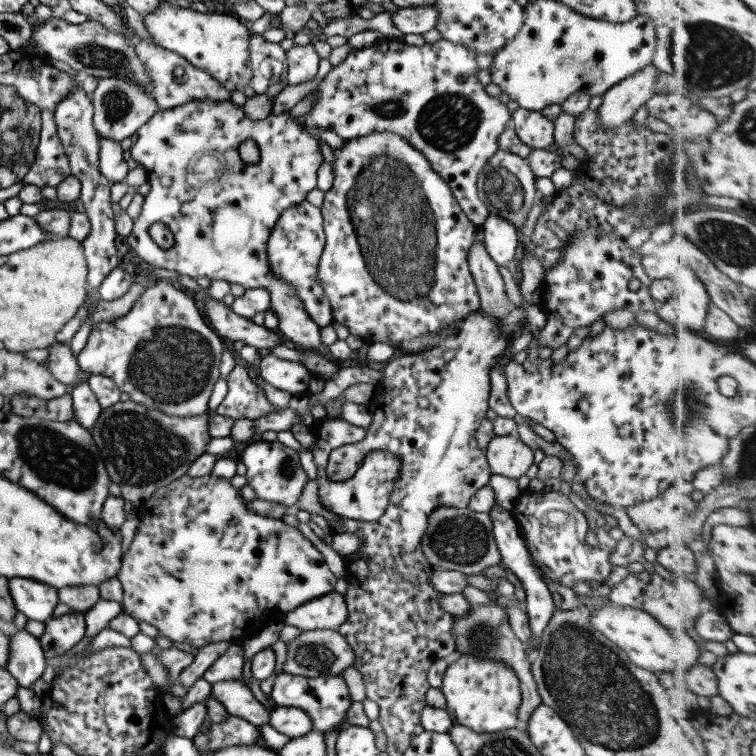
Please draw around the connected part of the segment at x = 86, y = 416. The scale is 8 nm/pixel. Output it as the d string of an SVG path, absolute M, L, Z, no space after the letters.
M87 381L78 383L70 393L73 409L73 421L81 428L90 429L102 411L92 390L87 386Z

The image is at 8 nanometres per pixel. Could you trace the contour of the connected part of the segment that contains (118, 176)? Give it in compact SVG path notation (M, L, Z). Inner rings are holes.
M99 136L98 169L109 183L119 183L127 174L127 165L123 160L119 143Z

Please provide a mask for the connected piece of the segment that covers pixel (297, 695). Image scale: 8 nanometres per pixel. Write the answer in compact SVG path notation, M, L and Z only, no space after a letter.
M280 673L273 676L273 687L267 695L276 707L299 708L311 719L311 729L317 733L331 733L336 730L346 713L351 707L352 701L341 675L306 678Z

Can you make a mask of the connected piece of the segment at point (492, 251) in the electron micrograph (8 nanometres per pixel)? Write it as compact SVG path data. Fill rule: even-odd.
M488 214L481 225L482 246L497 267L510 267L517 251L517 230L507 220Z

